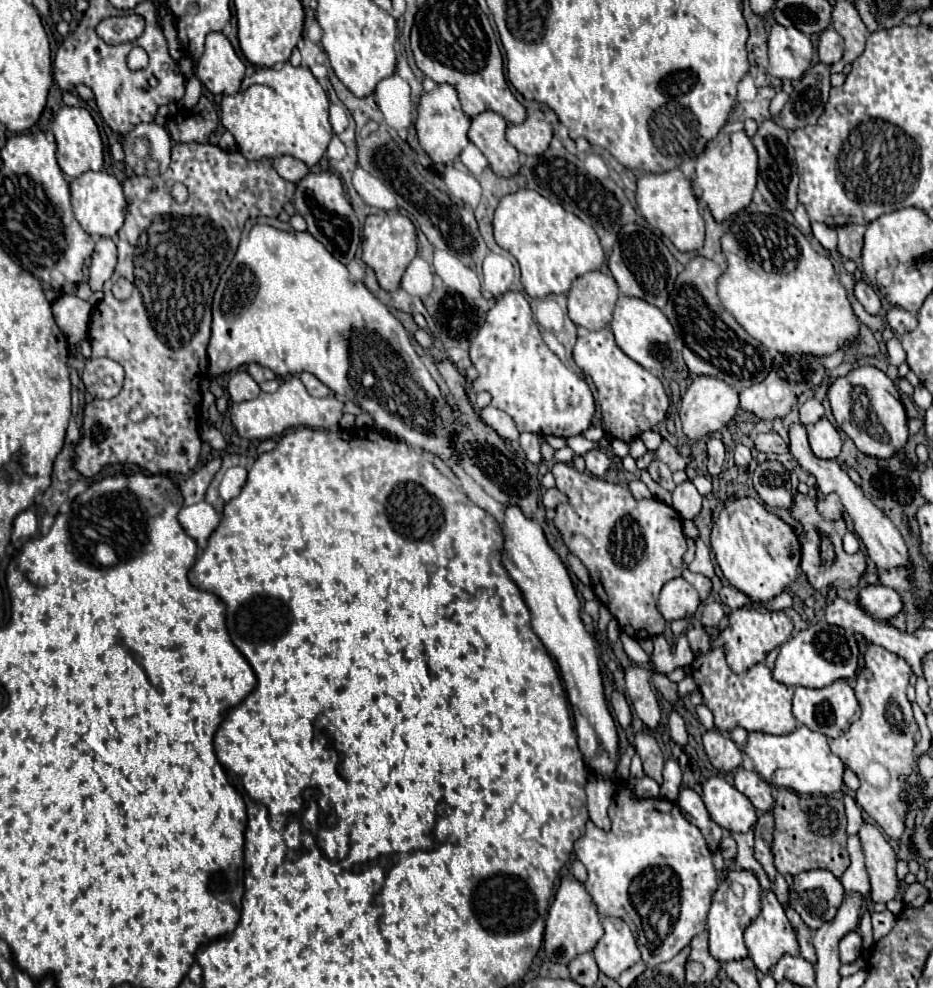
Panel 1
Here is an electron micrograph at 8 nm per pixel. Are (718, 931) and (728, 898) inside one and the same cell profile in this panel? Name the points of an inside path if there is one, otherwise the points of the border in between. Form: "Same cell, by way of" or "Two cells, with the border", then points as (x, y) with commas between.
Same cell, by way of (722, 931), (730, 922)

